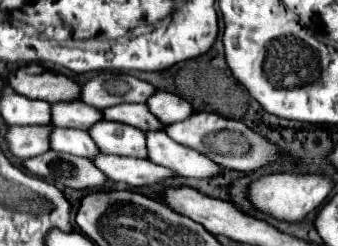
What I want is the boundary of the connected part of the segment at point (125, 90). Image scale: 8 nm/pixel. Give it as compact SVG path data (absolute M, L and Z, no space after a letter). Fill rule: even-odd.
M104 72L82 86L82 102L104 110L126 102L146 102L146 98L154 92L156 88L150 82L138 80L124 72Z

